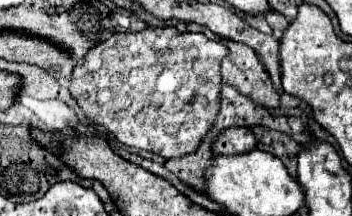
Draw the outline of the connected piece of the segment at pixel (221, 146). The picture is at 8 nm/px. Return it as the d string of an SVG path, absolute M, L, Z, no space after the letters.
M250 128L226 130L212 146L214 154L248 154L256 150L256 136Z

